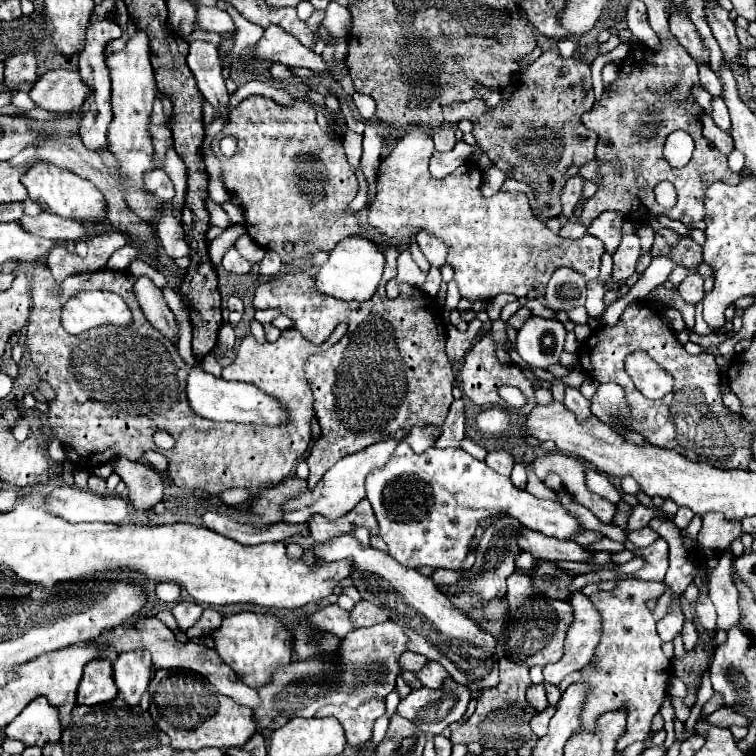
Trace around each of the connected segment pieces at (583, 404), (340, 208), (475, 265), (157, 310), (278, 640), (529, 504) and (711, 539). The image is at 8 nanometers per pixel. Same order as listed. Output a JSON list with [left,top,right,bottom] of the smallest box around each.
[[564,385,590,421],[212,95,362,263],[368,127,604,301],[134,277,178,345],[210,613,292,689],[366,441,582,569],[696,513,744,551]]

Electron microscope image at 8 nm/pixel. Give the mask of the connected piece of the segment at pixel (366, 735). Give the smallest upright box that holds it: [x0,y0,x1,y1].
[316,699,386,747]

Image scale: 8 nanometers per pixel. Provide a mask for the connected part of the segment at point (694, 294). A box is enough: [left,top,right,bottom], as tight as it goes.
[678,271,704,305]

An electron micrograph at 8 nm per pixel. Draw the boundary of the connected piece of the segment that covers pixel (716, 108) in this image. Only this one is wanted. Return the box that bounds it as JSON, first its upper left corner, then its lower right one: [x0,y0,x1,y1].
[712,97,730,131]

